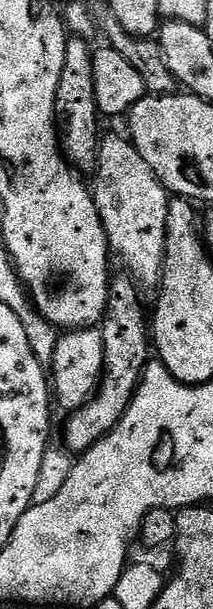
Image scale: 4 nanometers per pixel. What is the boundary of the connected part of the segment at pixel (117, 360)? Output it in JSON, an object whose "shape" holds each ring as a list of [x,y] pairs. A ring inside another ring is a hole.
{"shape":[[[115,276],[111,279],[101,323],[105,340],[103,379],[99,381],[99,389],[79,409],[66,415],[67,423],[63,426],[62,445],[75,456],[84,454],[90,446],[100,442],[122,420],[123,413],[131,407],[147,363],[153,358],[153,334],[149,329],[148,307],[147,310],[143,307],[144,291],[134,278],[122,277]]]}

